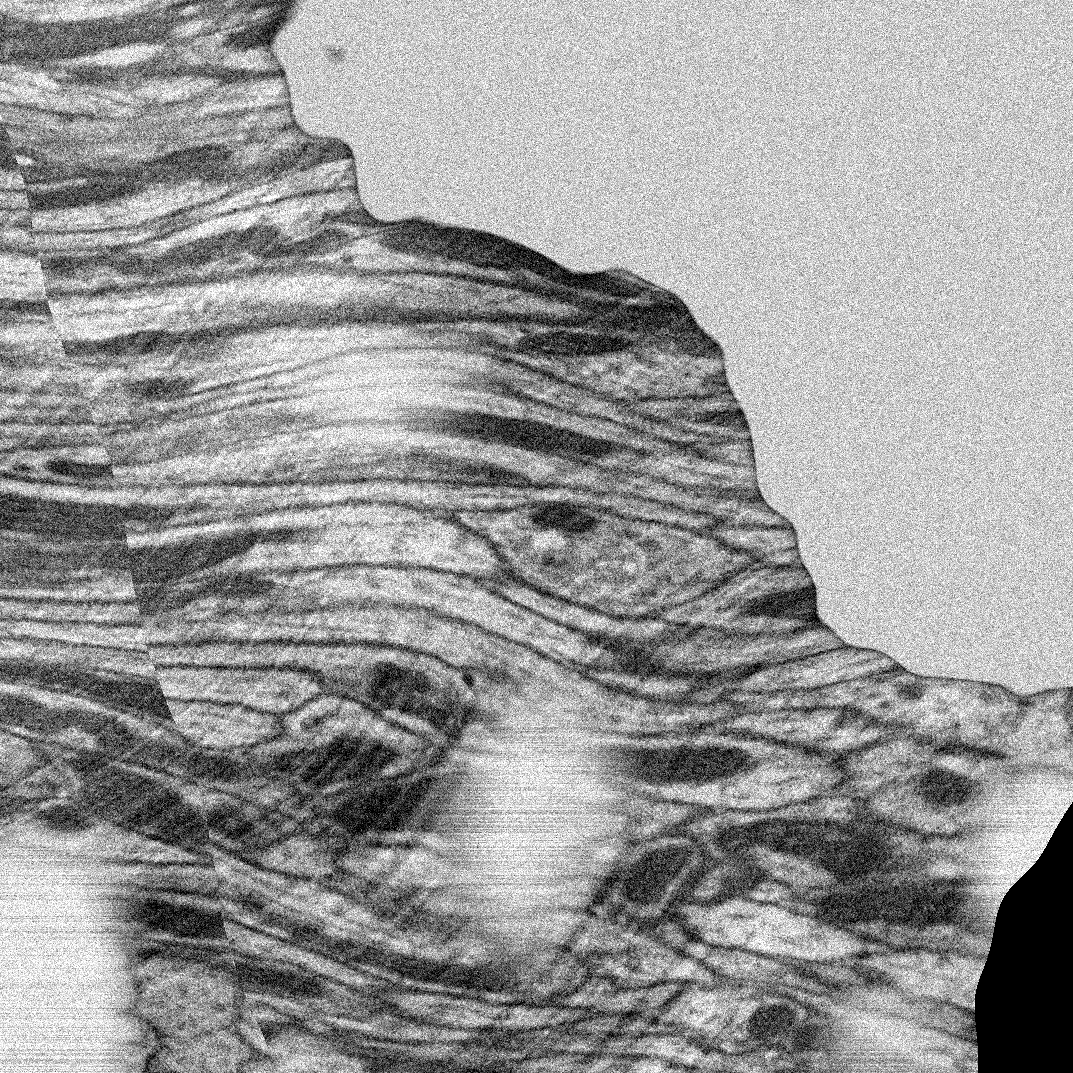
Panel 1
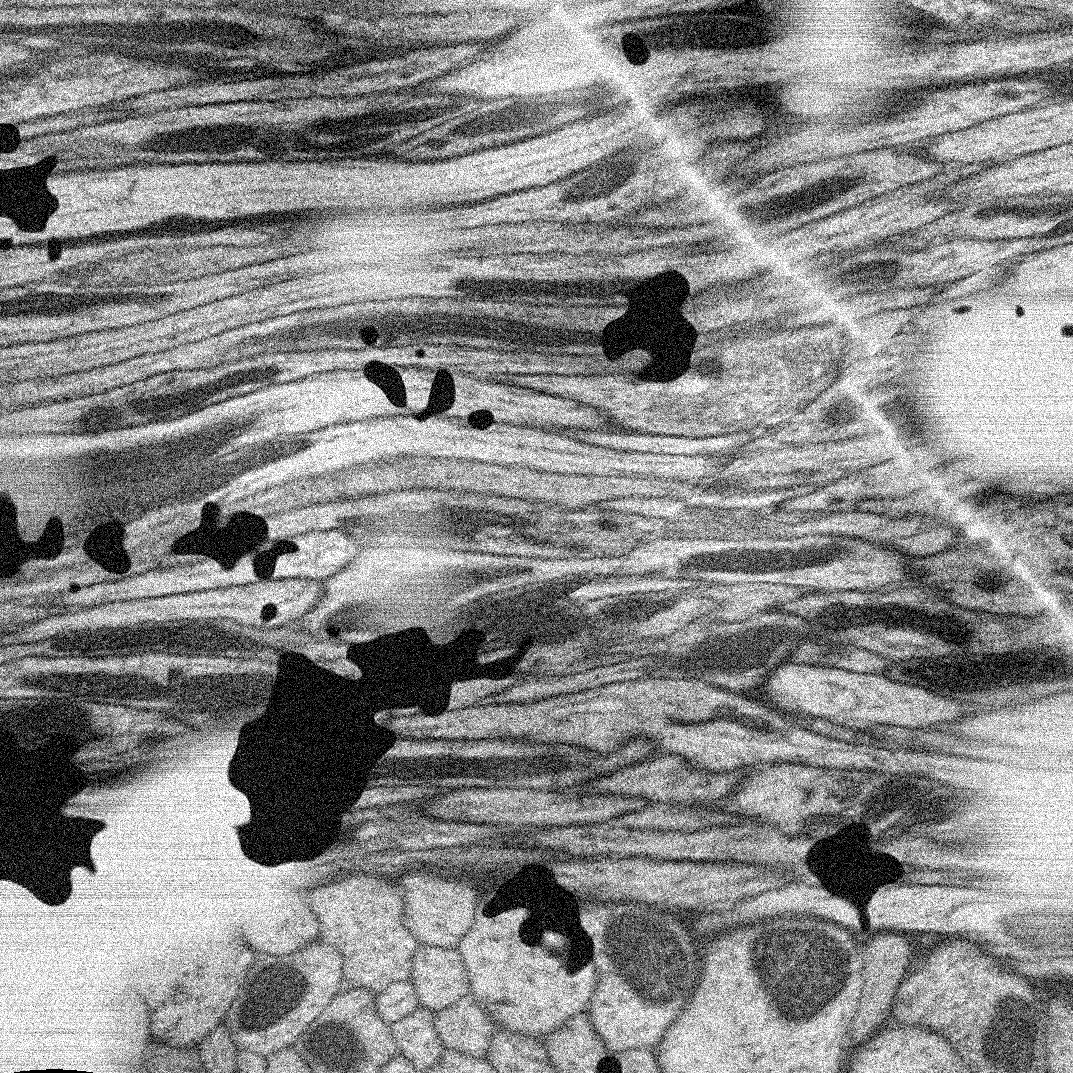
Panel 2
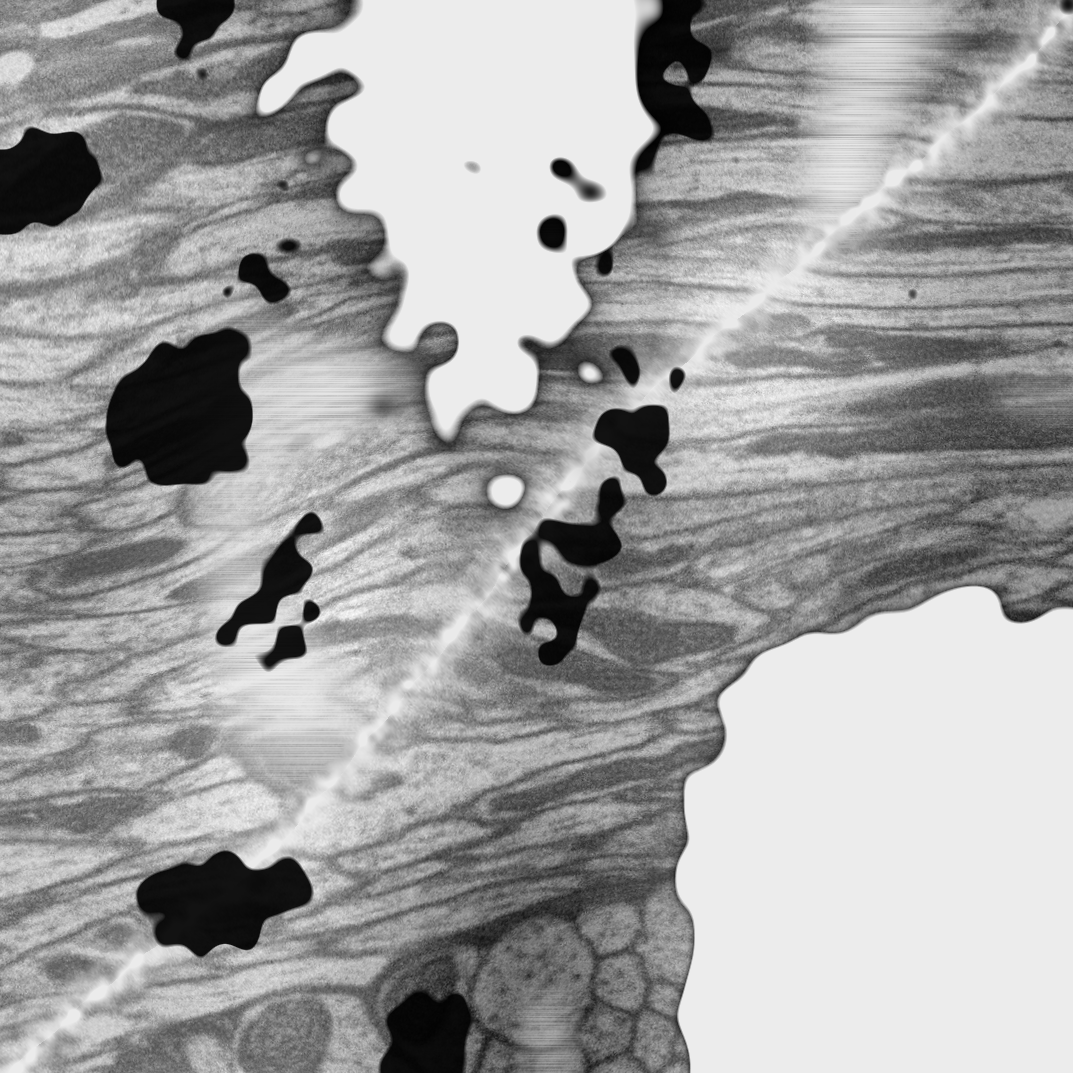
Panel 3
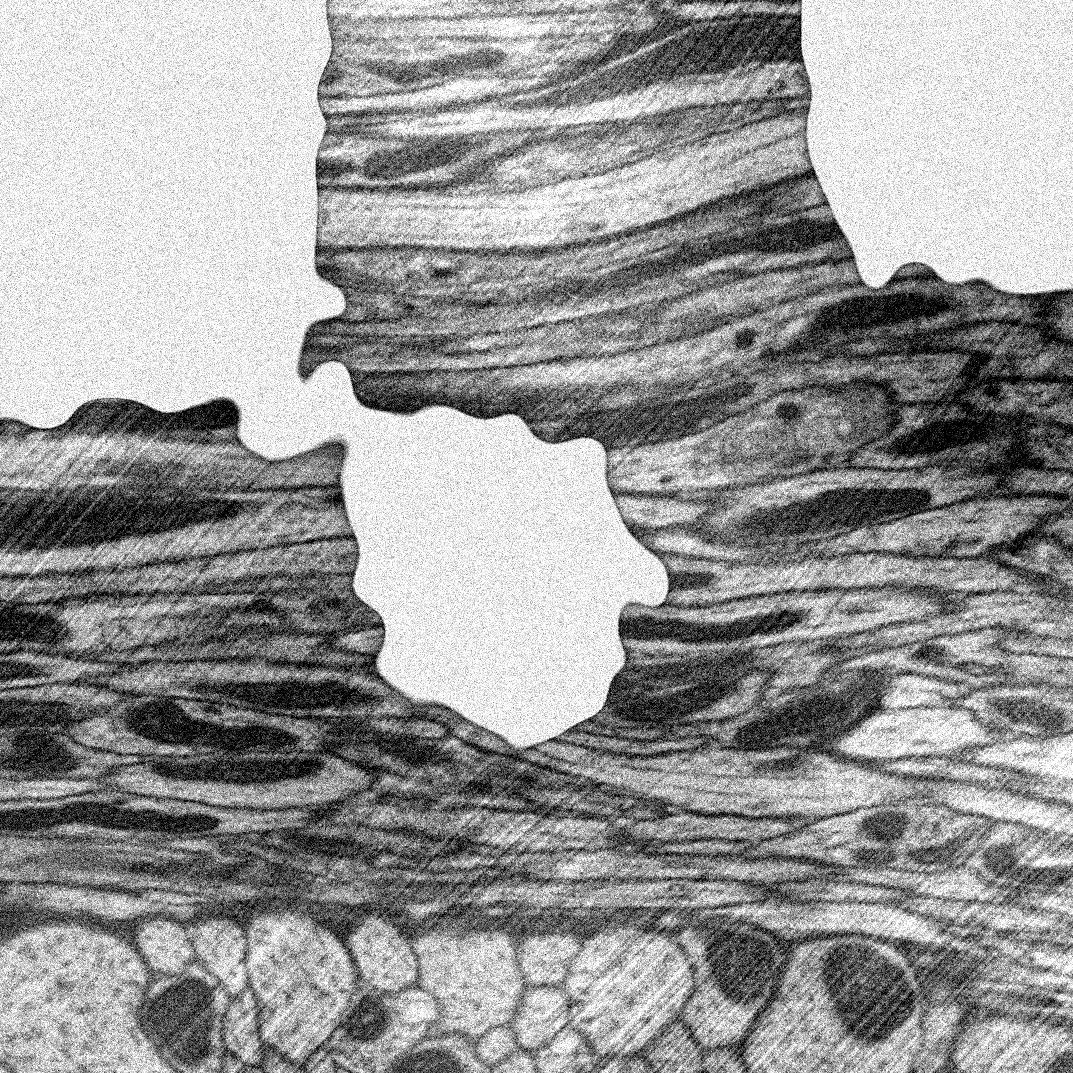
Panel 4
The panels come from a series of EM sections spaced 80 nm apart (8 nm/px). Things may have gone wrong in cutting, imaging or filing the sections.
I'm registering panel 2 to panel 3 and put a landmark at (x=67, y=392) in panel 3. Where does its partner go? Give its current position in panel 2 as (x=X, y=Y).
(x=923, y=182)

